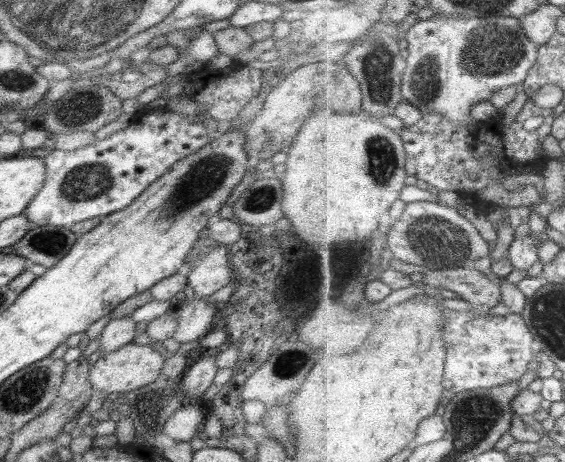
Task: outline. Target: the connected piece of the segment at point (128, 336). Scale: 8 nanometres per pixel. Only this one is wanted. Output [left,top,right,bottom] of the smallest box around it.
[98,316,138,353]

